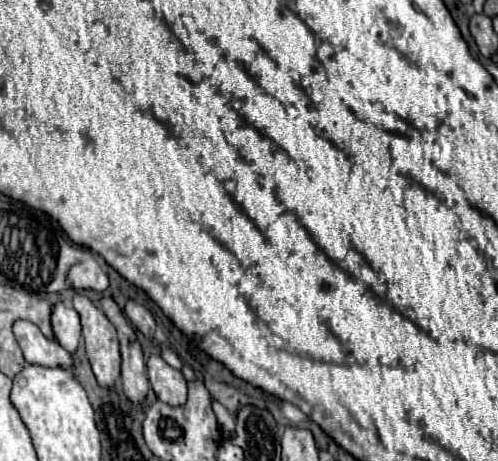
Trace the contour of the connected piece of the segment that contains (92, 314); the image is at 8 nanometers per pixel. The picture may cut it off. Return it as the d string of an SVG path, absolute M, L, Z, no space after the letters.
M77 294L73 298L73 308L81 316L87 358L91 362L95 378L101 388L113 388L119 380L121 370L117 332L107 316L89 298Z

